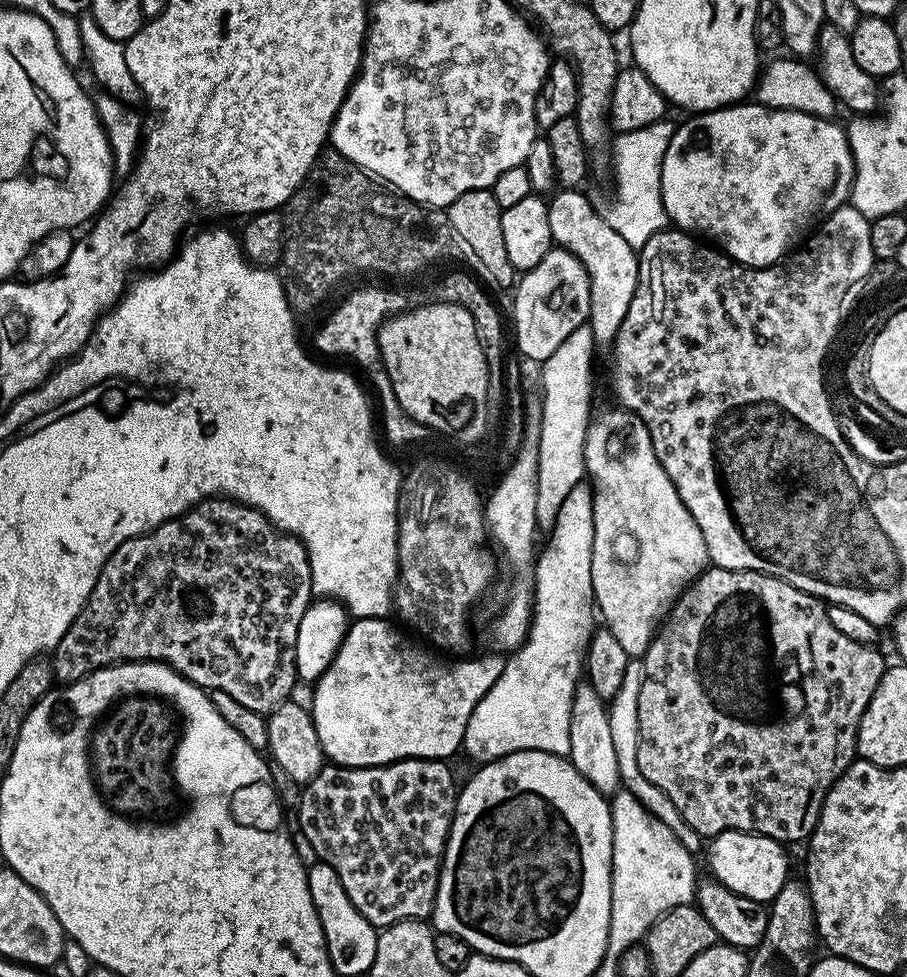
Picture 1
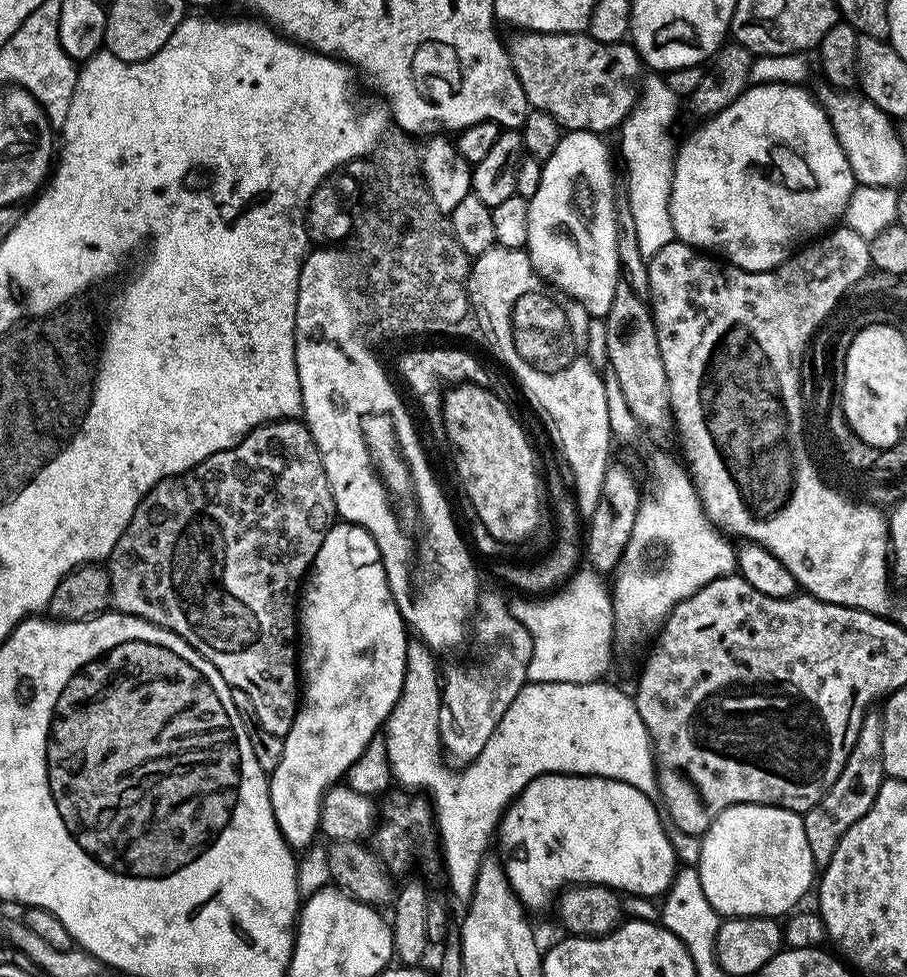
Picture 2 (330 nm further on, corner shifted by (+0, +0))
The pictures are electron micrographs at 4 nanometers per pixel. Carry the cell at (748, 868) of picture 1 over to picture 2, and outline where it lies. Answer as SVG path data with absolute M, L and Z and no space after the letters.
M735 804L714 818L701 840L698 869L702 888L721 917L784 918L811 888L813 891L818 865L806 843L801 813L769 804Z

